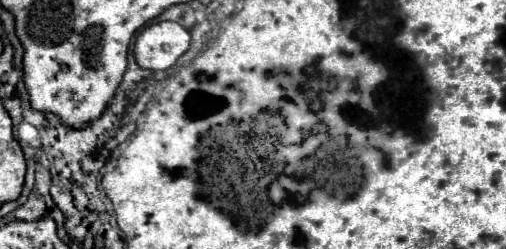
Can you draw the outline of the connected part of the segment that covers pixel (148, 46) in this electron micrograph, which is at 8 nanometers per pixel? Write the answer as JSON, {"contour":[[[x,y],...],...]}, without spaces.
{"contour":[[[158,22],[140,32],[138,44],[134,46],[136,62],[146,70],[166,70],[170,68],[186,50],[190,48],[190,32],[178,22]]]}

